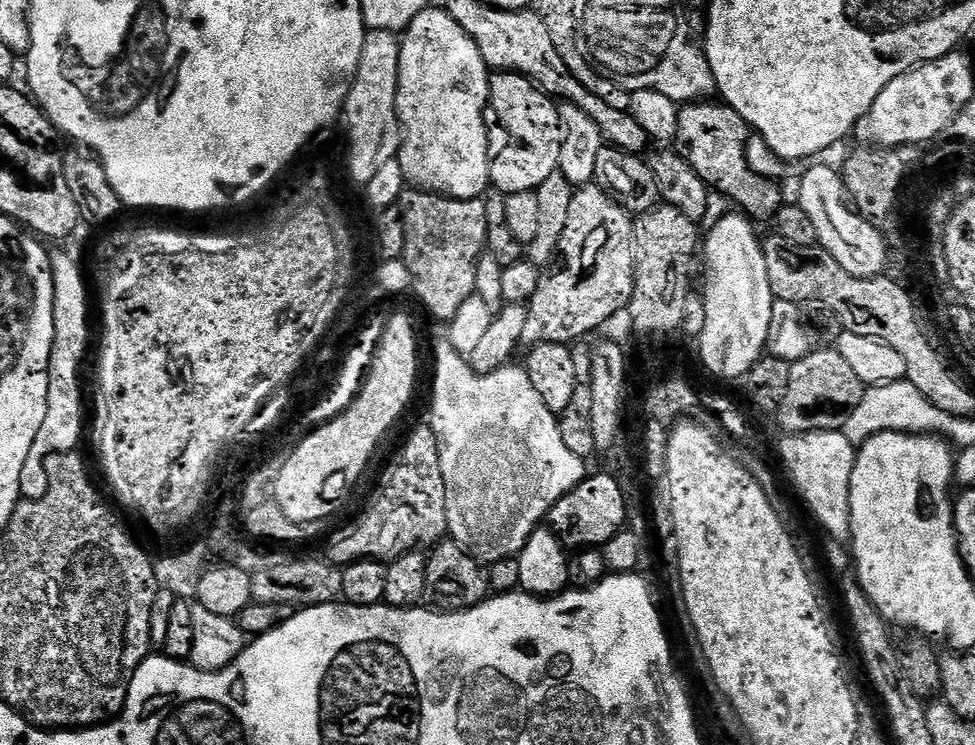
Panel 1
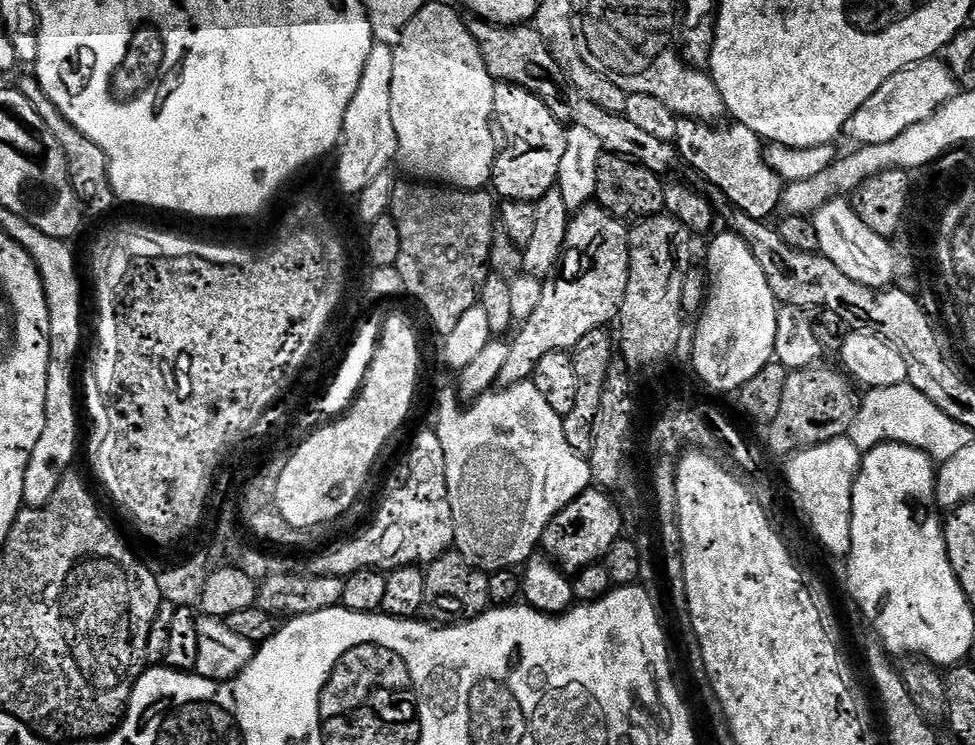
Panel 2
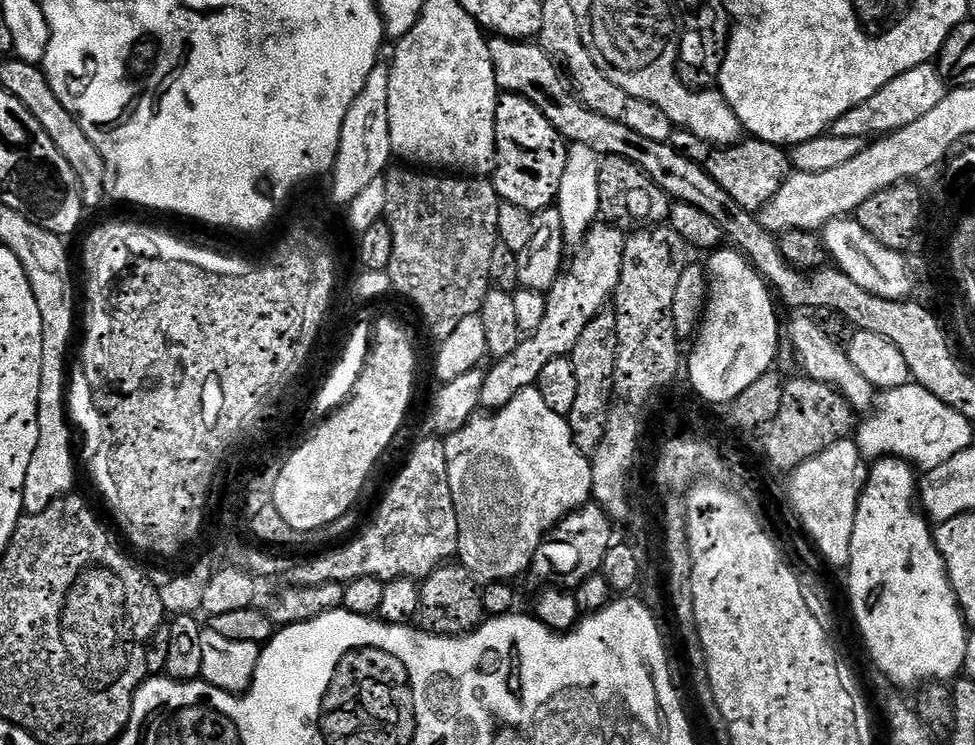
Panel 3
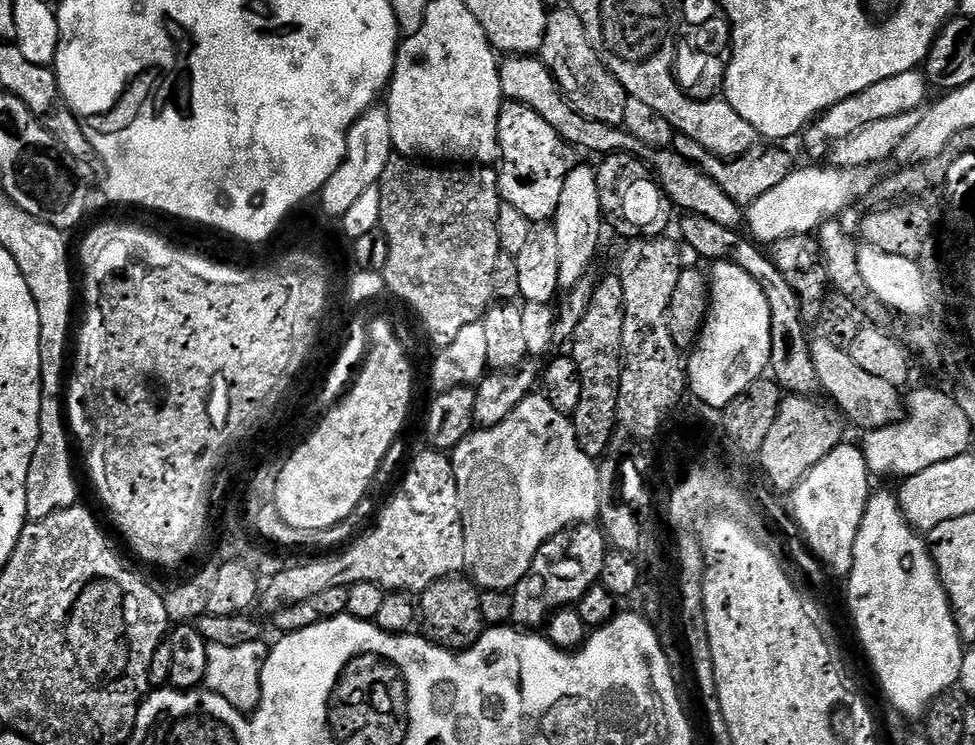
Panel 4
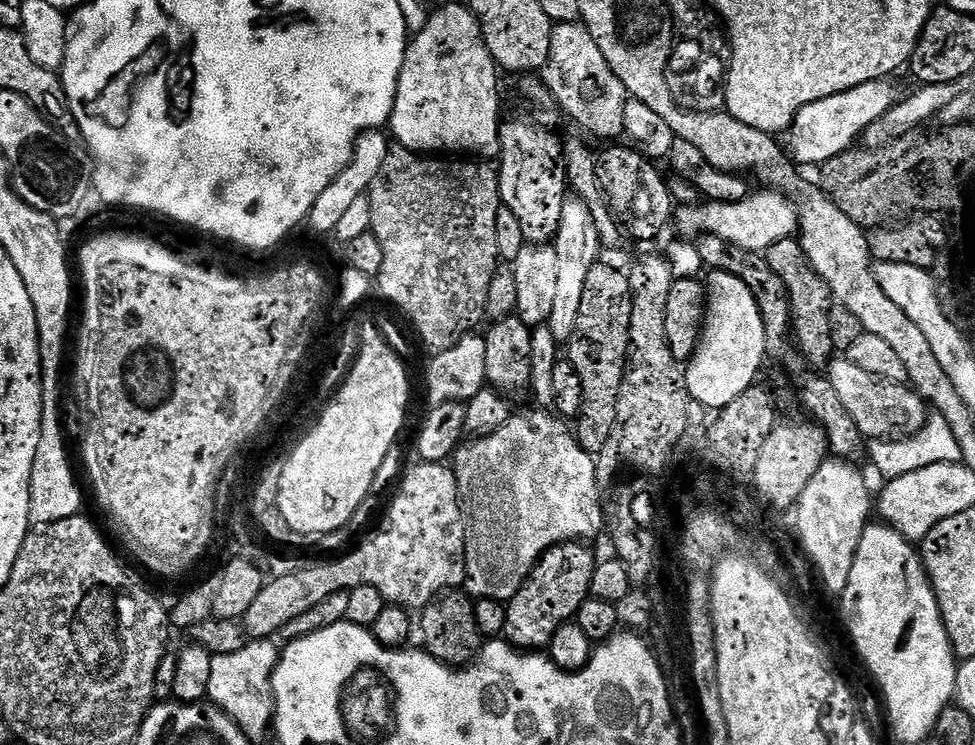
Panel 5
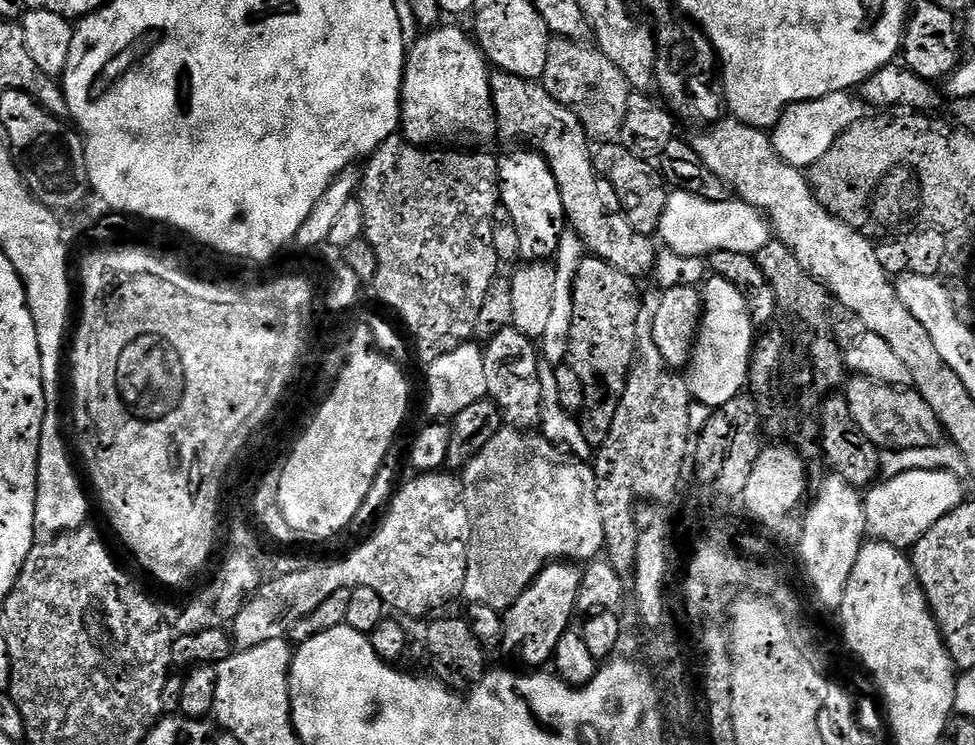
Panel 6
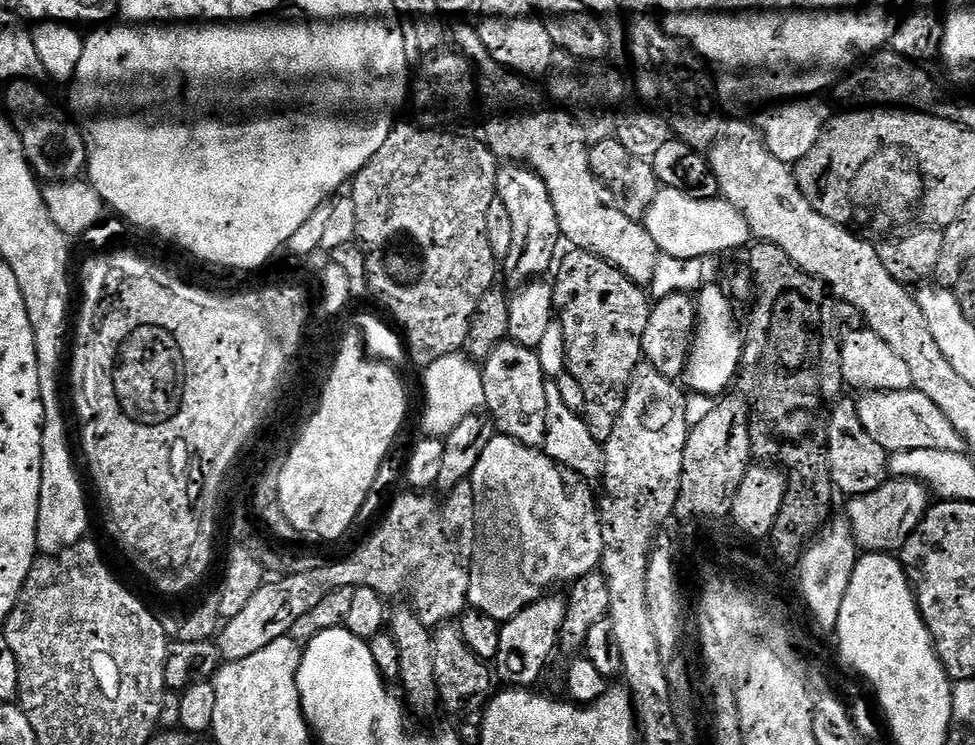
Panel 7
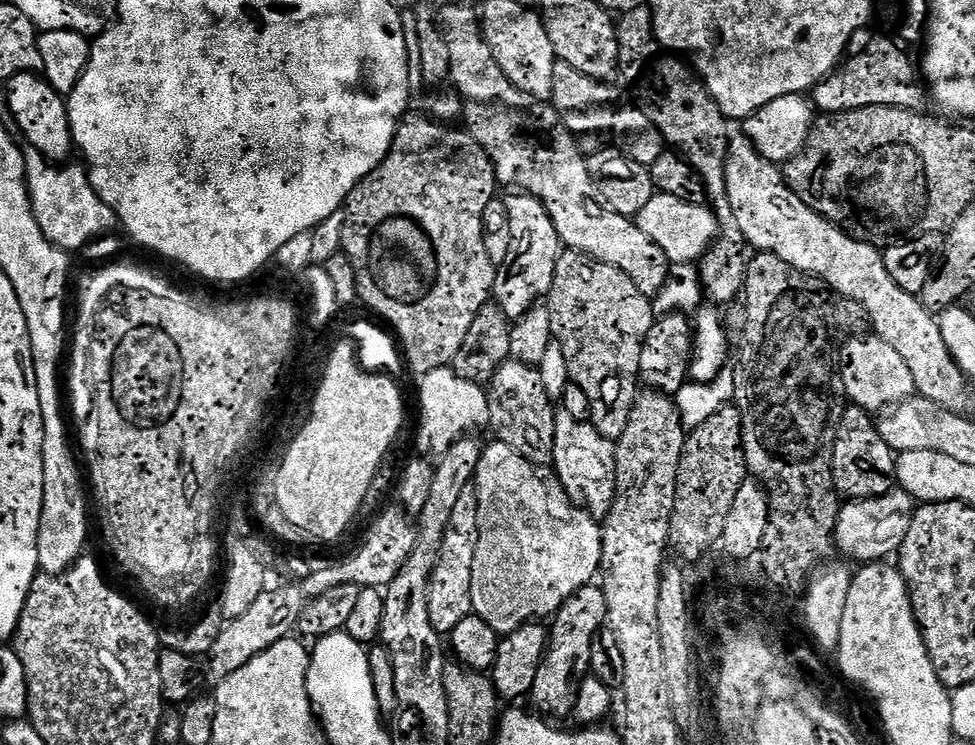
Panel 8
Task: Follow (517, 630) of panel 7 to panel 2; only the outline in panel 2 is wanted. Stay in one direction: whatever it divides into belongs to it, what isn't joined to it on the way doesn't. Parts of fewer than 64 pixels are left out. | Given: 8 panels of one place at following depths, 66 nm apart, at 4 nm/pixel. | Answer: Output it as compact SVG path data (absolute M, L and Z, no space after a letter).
M590 486L570 506L563 508L546 526L542 541L543 555L555 562L563 572L575 574L586 566L598 564L608 555L612 543L620 537L622 514L620 505L605 489Z

